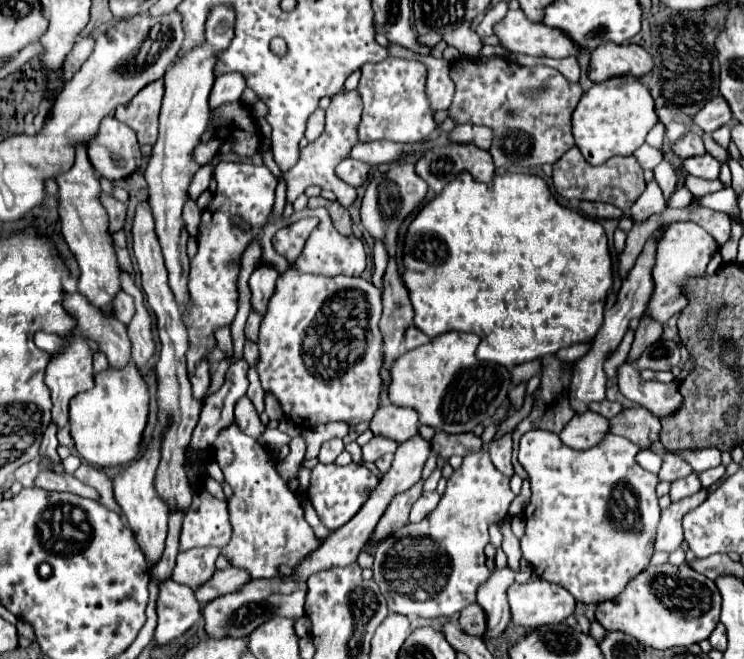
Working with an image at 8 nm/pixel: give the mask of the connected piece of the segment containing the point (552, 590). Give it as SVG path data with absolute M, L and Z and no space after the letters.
M533 577L527 583L513 583L507 589L511 623L539 627L565 621L575 611L575 599L557 583Z

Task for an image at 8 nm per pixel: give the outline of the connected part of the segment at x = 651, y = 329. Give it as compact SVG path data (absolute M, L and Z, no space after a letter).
M649 317L641 319L641 321L639 321L639 327L637 327L637 331L635 331L635 341L633 341L633 345L631 345L631 351L629 351L625 363L635 365L635 359L639 359L639 355L641 355L651 343L655 343L655 341L661 337L661 331L663 331L663 327L661 327L659 323L655 323L653 319L649 319Z

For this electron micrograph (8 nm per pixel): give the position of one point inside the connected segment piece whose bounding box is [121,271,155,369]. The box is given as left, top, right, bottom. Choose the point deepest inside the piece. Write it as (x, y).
(139, 330)

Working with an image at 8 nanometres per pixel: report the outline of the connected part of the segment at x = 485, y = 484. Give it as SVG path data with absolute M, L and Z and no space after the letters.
M487 451L467 455L463 465L447 479L447 487L439 505L423 521L409 523L377 547L373 579L385 595L389 611L407 617L449 617L475 603L479 585L485 583L491 575L485 567L483 555L483 549L489 543L489 527L505 517L513 499L515 495L509 489L509 479L495 469Z

